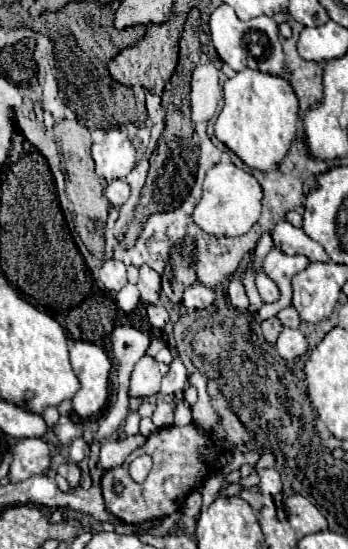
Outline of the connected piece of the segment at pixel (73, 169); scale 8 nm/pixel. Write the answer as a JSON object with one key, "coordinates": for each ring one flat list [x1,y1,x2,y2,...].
{"coordinates":[[62,120,54,126,54,136,56,136,56,142,60,144,60,154,64,158,65,191,73,206,75,231,82,238,82,242,86,244,86,248,96,258,104,258,104,226,106,226,106,218,108,218,108,212,110,212,110,202,104,196,104,187,100,178,94,172,94,162,92,162,92,156,90,156,92,138,88,134,88,128,80,126,80,124,74,124,70,120]]}

